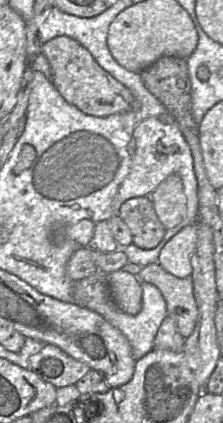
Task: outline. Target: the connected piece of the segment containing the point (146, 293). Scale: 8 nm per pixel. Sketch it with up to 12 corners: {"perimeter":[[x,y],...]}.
{"perimeter":[[150,283],[140,284],[142,308],[112,307],[102,316],[127,337],[136,361],[154,349],[167,316]]}

